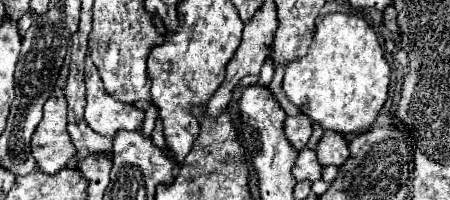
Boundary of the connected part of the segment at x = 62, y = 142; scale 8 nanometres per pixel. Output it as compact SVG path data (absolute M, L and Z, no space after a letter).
M54 88L52 96L46 100L44 116L36 126L30 148L36 168L44 174L56 174L74 158L76 148L66 130L66 98L62 88Z

